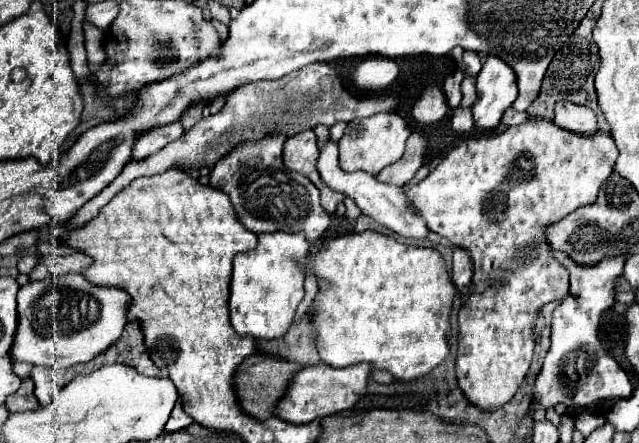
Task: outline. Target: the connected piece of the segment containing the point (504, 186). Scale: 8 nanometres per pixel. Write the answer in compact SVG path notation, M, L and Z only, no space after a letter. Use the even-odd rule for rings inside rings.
M539 120L539 122L523 122L519 126L511 126L509 130L505 130L503 134L497 134L495 138L487 134L470 134L459 144L455 146L445 158L439 162L437 168L433 168L427 178L423 178L419 184L411 184L411 186L403 186L403 194L407 196L407 200L411 202L411 206L415 208L417 214L423 216L423 220L427 222L429 230L439 234L439 236L445 236L449 238L455 246L467 250L471 254L471 260L473 260L473 284L475 284L475 290L467 296L465 304L461 306L459 310L459 348L457 348L457 360L455 360L455 368L457 368L457 384L459 388L463 390L463 396L477 408L481 410L487 410L487 412L493 412L497 408L501 408L503 404L507 404L517 388L521 386L527 370L529 370L529 364L531 364L531 356L533 356L533 348L535 348L535 338L533 338L533 328L535 328L535 320L537 320L537 314L541 312L541 308L549 302L559 302L567 296L567 290L569 290L569 274L567 270L555 262L551 258L551 248L547 246L547 240L545 240L545 234L543 234L543 228L547 228L547 224L551 222L557 222L561 218L565 218L567 214L571 214L573 210L577 210L579 206L587 206L587 204L593 204L597 200L597 192L601 188L601 184L609 178L609 174L613 172L613 166L615 166L615 160L617 160L617 146L613 142L613 138L605 132L599 132L595 134L595 138L583 138L579 134L571 134L559 126L555 126L551 120Z

